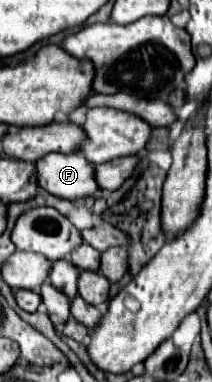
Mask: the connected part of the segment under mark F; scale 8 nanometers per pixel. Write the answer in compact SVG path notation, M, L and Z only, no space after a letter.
M47 154L37 162L37 174L39 174L39 186L59 198L67 200L89 198L101 190L95 180L95 166L85 162L81 154Z

